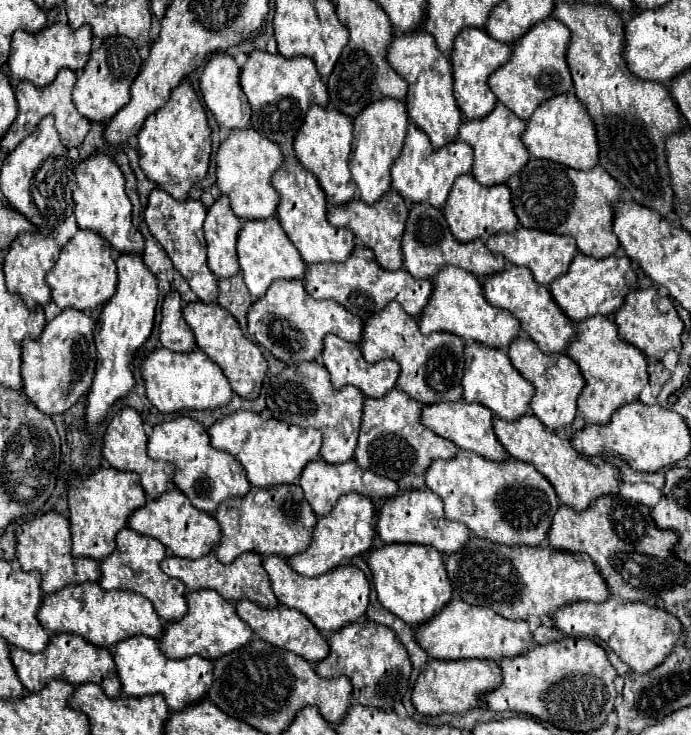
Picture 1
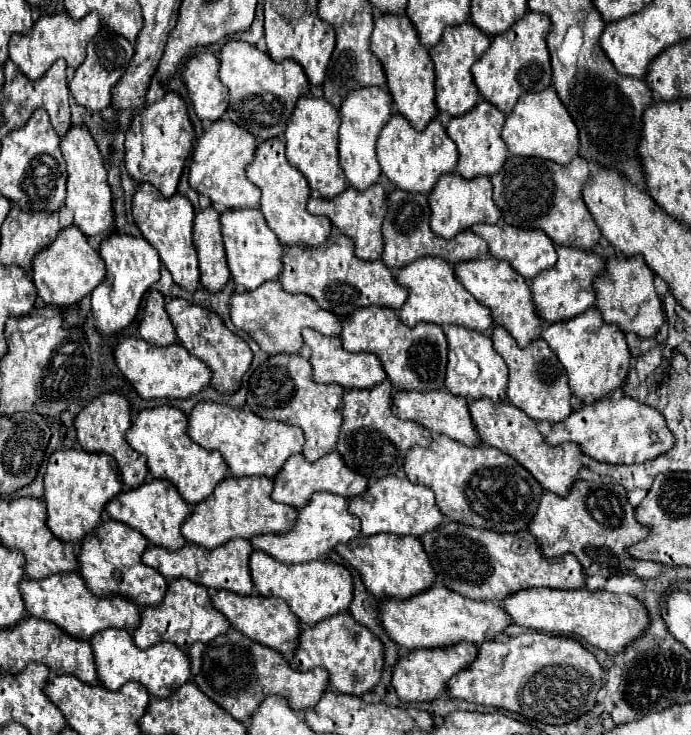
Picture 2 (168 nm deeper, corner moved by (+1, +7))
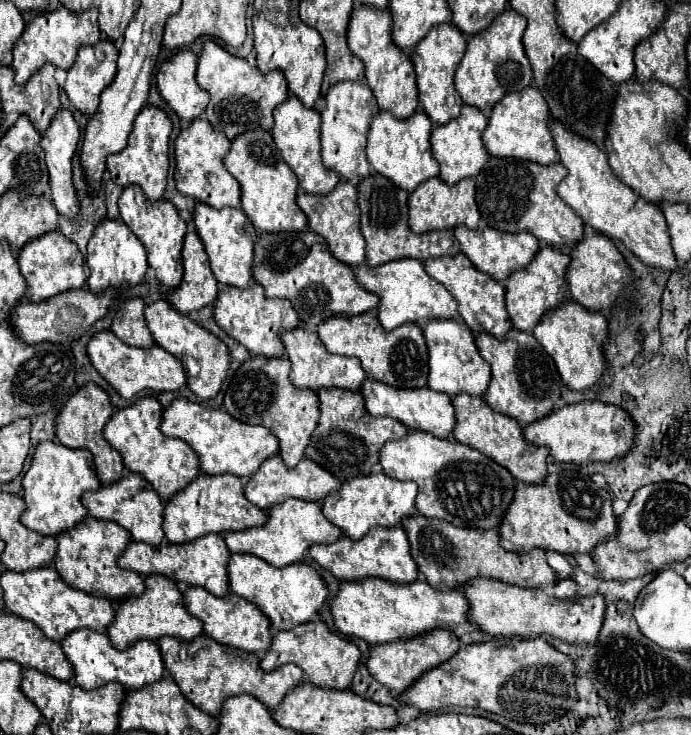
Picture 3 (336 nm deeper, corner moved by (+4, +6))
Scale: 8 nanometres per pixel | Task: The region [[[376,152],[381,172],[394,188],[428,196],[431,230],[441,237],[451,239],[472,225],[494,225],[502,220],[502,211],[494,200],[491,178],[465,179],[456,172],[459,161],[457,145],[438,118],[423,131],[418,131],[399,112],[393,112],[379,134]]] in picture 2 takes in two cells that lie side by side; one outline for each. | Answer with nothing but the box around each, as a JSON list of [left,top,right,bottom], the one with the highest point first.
[[376,111,459,196],[428,172,502,239]]

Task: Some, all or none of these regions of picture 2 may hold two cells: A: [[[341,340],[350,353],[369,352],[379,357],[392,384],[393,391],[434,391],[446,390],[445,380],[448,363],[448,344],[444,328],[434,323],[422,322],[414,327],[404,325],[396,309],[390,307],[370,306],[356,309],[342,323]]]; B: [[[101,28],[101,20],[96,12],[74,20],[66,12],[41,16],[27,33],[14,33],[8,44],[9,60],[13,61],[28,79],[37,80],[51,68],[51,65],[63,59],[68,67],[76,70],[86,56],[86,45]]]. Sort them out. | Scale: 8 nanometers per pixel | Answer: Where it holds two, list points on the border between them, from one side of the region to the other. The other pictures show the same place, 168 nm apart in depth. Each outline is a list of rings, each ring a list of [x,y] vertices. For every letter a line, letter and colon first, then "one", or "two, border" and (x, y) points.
A: one
B: one

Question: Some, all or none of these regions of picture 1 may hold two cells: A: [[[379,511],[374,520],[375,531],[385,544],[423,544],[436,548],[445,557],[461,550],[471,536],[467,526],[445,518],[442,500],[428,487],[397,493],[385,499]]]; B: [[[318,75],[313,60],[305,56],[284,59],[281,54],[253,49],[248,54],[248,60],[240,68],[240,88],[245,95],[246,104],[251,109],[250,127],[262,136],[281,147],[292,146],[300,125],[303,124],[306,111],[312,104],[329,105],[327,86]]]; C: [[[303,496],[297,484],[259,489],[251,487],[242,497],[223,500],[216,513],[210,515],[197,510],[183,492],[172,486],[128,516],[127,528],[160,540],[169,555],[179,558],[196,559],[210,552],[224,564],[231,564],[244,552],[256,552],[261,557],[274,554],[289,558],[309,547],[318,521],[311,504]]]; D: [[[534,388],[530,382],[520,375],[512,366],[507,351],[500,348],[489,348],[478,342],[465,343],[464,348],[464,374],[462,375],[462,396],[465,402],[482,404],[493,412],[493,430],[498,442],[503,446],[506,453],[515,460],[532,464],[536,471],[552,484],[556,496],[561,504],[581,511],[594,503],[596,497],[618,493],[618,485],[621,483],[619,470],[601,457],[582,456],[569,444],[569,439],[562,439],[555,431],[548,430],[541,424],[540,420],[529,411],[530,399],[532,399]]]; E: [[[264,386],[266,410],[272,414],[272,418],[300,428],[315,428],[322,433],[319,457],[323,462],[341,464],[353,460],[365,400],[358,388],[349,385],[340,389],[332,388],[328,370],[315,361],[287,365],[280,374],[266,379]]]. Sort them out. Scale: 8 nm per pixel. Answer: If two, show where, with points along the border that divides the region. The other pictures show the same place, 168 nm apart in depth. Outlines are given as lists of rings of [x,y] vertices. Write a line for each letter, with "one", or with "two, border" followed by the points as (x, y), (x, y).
A: one
B: one
C: two, border (213, 515), (213, 519), (218, 524), (220, 531), (219, 540), (212, 547), (213, 551)
D: two, border (528, 411), (515, 419), (504, 419), (494, 416)
E: one

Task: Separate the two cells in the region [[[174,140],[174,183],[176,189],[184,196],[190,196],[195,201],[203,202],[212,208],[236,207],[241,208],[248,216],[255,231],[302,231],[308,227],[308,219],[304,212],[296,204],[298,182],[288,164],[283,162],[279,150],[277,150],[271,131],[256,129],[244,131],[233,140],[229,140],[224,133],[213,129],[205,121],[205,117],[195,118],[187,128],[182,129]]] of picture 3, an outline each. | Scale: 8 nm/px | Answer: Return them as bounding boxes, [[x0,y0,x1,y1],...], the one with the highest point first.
[[174,117,240,208],[224,129,308,232]]

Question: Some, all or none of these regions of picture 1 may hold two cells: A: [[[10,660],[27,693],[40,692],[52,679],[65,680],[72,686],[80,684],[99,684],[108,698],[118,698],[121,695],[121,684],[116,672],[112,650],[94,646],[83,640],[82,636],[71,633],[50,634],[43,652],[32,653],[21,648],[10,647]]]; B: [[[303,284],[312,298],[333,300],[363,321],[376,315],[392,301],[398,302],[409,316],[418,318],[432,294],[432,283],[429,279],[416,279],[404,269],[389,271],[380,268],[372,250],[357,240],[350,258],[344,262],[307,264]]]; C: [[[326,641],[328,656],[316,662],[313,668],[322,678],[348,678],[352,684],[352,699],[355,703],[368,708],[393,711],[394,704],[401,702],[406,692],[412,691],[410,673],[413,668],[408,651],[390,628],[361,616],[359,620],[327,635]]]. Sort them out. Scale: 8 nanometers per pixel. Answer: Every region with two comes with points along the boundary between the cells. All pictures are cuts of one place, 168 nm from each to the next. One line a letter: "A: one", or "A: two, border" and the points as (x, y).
A: one
B: one
C: one

